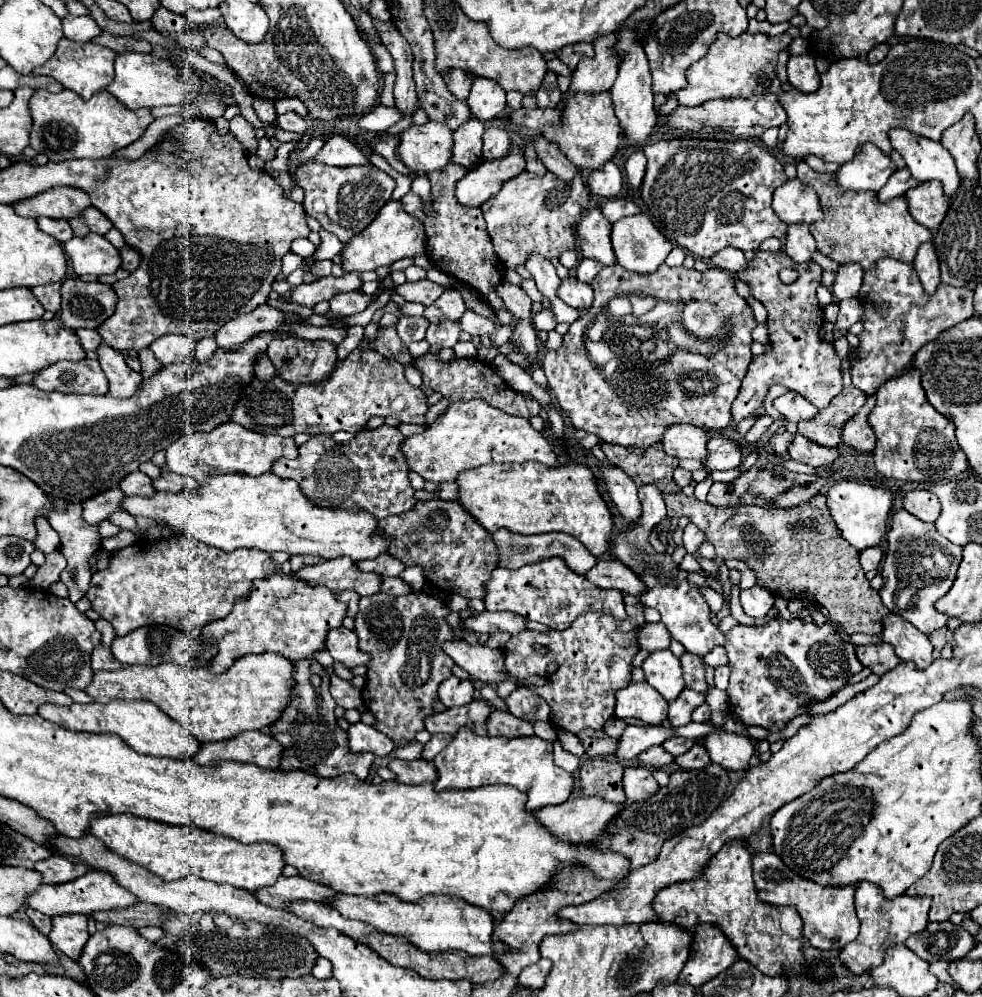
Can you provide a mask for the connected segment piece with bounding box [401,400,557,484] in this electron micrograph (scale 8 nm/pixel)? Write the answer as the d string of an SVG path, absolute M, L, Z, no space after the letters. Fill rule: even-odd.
M483 400L469 402L453 402L445 416L435 424L427 426L425 432L405 438L401 446L409 470L417 472L421 478L441 484L455 482L459 472L469 468L479 468L491 462L541 462L549 468L557 466L557 456L553 452L551 442L543 432L537 432L527 418L505 414Z

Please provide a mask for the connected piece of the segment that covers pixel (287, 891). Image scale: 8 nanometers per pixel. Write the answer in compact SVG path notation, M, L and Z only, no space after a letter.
M281 876L273 886L267 886L265 890L253 890L253 896L257 896L259 902L265 902L267 906L273 906L273 908L287 908L291 902L297 902L297 900L321 902L323 898L329 898L335 894L337 892L331 890L329 886L311 882L301 876L295 876L295 878Z

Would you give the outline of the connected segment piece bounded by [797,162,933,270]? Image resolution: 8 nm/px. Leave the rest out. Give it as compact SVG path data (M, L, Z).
M805 162L797 164L797 178L803 184L813 186L819 194L825 216L821 222L809 224L809 230L817 240L817 250L837 264L857 262L863 266L863 270L871 270L875 262L883 256L891 256L911 264L917 248L933 238L931 232L925 226L917 224L909 214L905 196L893 198L889 202L879 202L877 192L841 190L833 174L819 174L811 170Z

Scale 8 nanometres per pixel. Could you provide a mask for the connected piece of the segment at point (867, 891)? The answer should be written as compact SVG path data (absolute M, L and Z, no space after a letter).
M861 882L855 890L855 910L861 922L861 932L855 942L849 942L845 950L839 952L841 964L855 976L865 974L877 966L881 966L885 950L891 944L903 944L909 936L919 934L927 926L927 912L929 912L929 898L911 898L911 896L897 896L893 900L883 898L881 888Z

